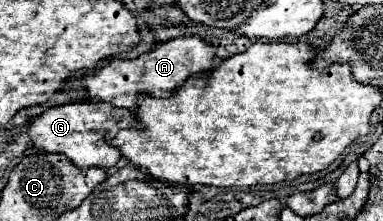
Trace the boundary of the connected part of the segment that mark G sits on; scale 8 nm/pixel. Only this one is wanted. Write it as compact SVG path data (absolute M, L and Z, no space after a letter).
M65 103L49 107L45 113L33 117L29 121L29 137L31 143L47 153L63 153L67 155L77 167L113 167L121 153L119 149L105 143L103 133L117 133L125 127L137 127L135 117L127 109L119 109L109 103Z

